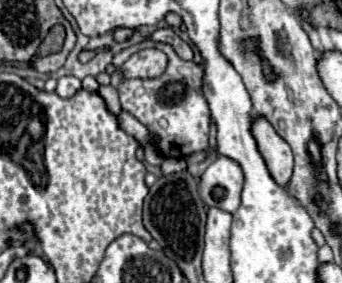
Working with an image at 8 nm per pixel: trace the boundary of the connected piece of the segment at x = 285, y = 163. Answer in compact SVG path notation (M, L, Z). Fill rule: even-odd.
M260 115L254 117L250 131L252 131L252 137L256 139L262 159L266 161L270 175L276 179L276 183L286 187L288 179L292 177L292 167L294 167L292 149L274 131L274 127L270 125L270 121L266 117L260 117Z

